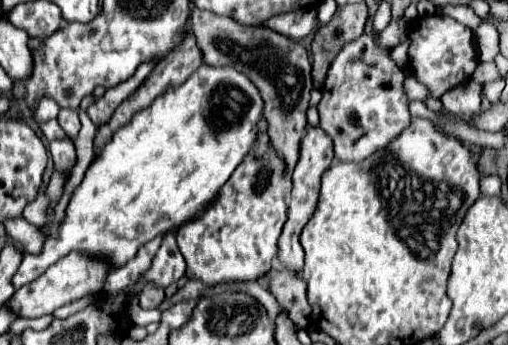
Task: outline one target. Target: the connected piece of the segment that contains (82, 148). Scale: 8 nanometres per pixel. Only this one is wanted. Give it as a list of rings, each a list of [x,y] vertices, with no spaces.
[[[79,109],[79,118],[81,121],[81,129],[77,139],[74,142],[77,154],[77,162],[72,169],[71,176],[64,188],[64,196],[60,198],[60,204],[56,204],[56,210],[54,210],[54,222],[50,224],[50,228],[46,230],[46,236],[52,236],[58,234],[58,224],[62,222],[64,218],[64,210],[66,210],[66,204],[70,200],[70,196],[74,194],[74,190],[81,183],[84,174],[92,161],[93,152],[93,140],[96,134],[96,126],[90,120],[86,109]]]

